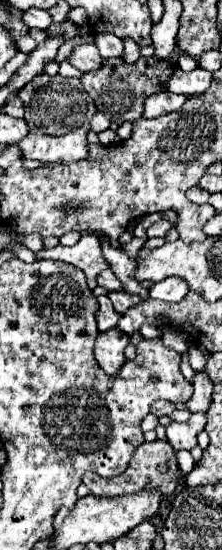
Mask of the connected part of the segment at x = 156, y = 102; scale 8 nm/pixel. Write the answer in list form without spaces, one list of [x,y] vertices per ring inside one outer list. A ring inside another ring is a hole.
[[[162,90],[162,92],[152,94],[150,98],[146,98],[142,116],[144,118],[158,118],[162,114],[178,110],[184,102],[186,102],[186,96],[178,96],[178,94],[170,94],[170,92]]]

